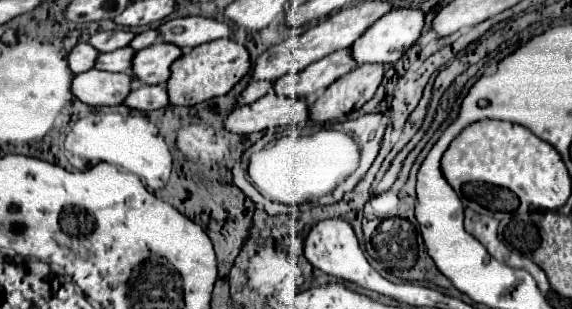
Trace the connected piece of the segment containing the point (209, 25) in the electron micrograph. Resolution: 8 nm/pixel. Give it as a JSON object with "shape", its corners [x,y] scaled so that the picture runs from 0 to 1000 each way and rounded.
{"shape":[[[315,55],[297,61],[276,87],[276,120],[287,139],[301,139],[315,159],[336,159],[343,146],[399,120],[399,74],[360,55]]]}

